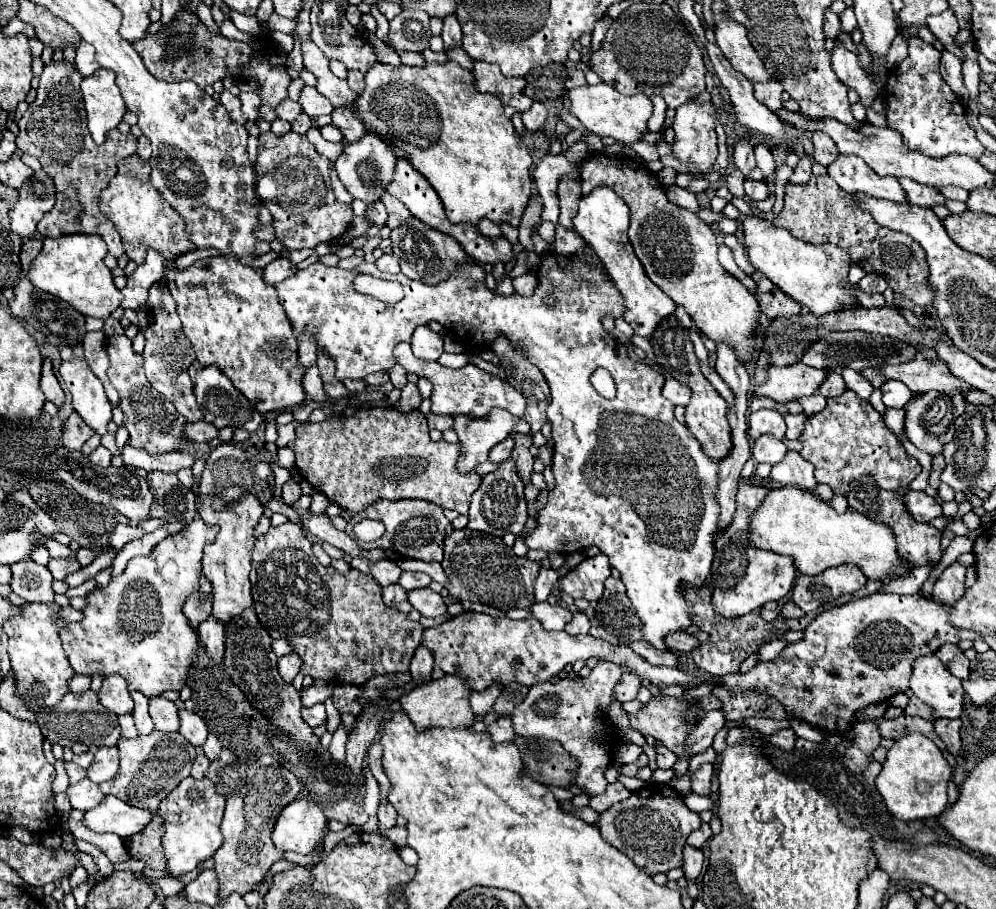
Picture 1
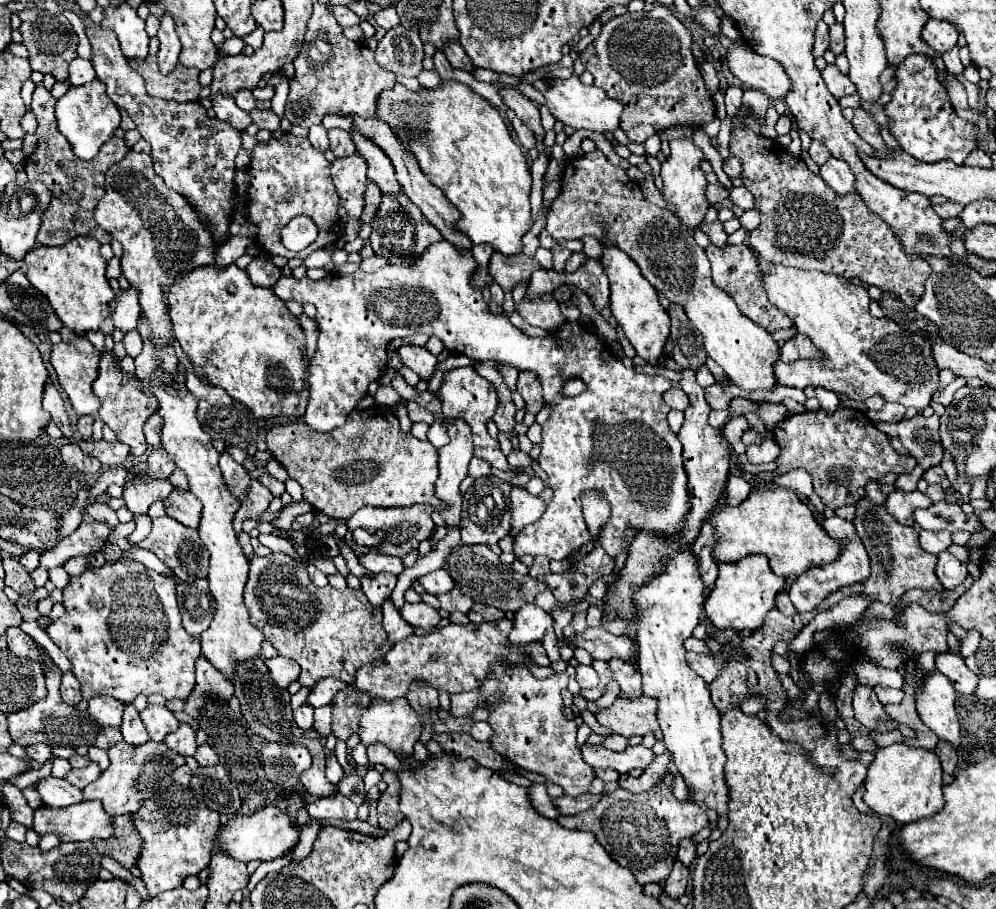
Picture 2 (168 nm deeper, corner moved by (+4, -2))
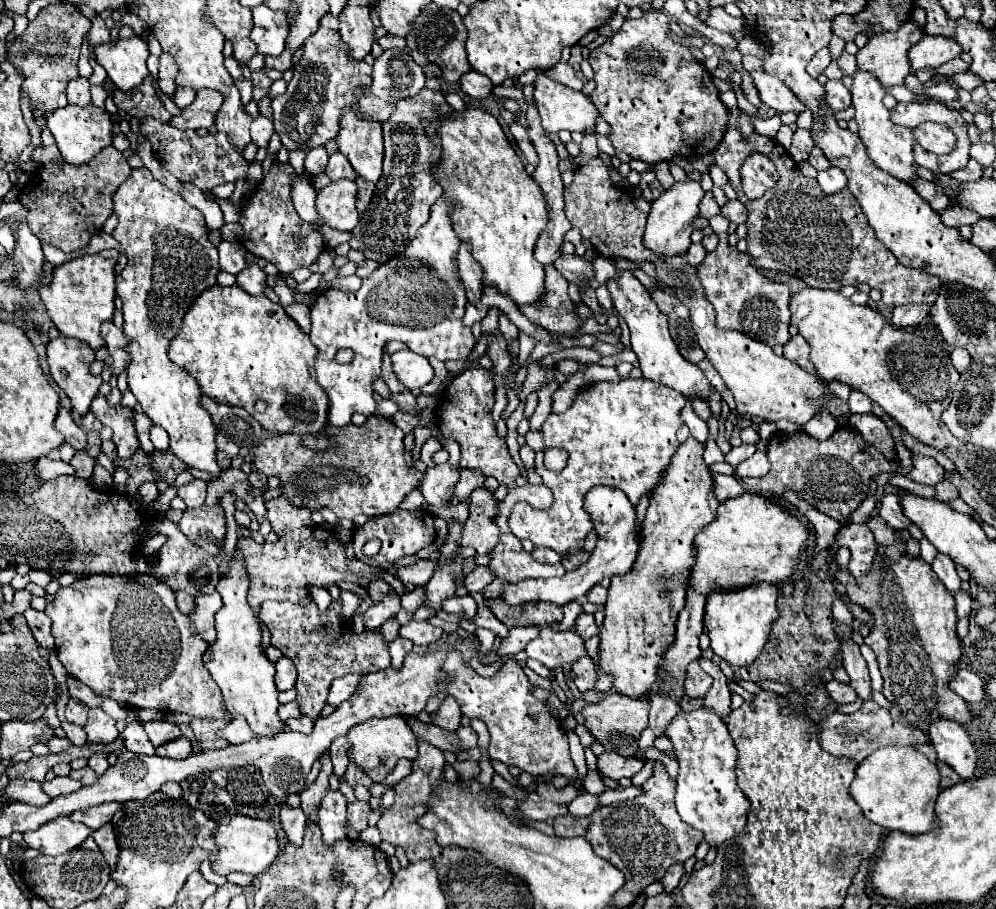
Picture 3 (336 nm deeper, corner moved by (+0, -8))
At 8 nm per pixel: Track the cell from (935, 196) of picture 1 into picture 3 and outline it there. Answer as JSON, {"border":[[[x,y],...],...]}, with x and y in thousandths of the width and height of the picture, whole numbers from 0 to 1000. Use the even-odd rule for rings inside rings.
{"border":[[[956,228],[956,230],[948,230],[946,232],[946,245],[948,248],[954,248],[954,250],[966,250],[966,248],[978,248],[984,237],[974,232],[974,230],[968,230],[968,228]]]}

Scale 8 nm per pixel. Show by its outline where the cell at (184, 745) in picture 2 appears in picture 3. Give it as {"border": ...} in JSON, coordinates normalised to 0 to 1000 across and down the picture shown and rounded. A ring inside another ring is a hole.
{"border":[[[185,811],[181,815],[171,815],[171,817],[157,822],[157,831],[171,833],[171,835],[187,835],[191,828],[193,828],[193,820]]]}

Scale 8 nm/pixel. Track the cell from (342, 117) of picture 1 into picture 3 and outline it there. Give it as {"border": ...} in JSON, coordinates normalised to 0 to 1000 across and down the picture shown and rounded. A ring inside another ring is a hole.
{"border":[[[335,168],[331,171],[329,184],[327,184],[327,193],[331,195],[331,199],[341,199],[341,197],[357,197],[357,188],[353,186],[353,182],[349,179],[349,175],[343,168]]]}

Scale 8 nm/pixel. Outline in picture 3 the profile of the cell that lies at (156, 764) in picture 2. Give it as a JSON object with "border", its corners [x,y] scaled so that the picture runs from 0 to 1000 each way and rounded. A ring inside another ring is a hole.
{"border":[[[104,883],[104,886],[96,886],[92,890],[84,890],[84,892],[76,892],[70,897],[72,903],[80,903],[84,905],[86,910],[90,910],[92,914],[110,905],[112,897],[120,890],[122,886],[112,886],[112,883]]]}

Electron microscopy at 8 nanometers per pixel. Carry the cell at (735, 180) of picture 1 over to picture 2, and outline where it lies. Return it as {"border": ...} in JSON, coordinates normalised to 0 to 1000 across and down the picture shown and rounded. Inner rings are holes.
{"border":[[[717,201],[717,204],[713,204],[711,206],[711,223],[713,226],[719,226],[719,223],[723,223],[723,221],[727,221],[727,219],[731,219],[731,215],[733,215],[733,208],[729,208],[729,206],[725,206],[723,201]]]}

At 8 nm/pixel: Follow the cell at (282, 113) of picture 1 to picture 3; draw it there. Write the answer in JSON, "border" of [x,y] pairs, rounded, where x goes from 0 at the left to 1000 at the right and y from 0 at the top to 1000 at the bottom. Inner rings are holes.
{"border":[[[259,127],[255,133],[253,133],[253,155],[259,160],[259,162],[269,162],[269,155],[275,146],[275,140],[273,140],[273,133],[265,127]]]}

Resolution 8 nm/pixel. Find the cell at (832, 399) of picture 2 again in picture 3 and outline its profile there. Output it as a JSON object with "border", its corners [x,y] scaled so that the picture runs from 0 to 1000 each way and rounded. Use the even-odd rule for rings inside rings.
{"border":[[[823,454],[823,459],[817,459],[815,463],[811,463],[804,470],[805,474],[821,485],[829,485],[839,472],[841,465],[835,459],[831,459],[831,454]]]}

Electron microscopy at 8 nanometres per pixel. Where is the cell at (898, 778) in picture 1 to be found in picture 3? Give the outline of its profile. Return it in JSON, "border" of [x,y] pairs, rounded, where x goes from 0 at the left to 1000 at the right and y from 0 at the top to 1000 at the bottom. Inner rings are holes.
{"border":[[[884,822],[859,846],[859,857],[853,864],[853,875],[865,890],[865,897],[892,912],[912,919],[930,916],[938,903],[938,881],[944,872],[944,853],[918,822]]]}

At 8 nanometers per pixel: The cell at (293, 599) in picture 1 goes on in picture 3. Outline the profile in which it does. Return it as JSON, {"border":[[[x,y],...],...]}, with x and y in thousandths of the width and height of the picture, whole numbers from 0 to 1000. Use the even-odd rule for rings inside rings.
{"border":[[[267,661],[263,666],[261,681],[273,696],[273,712],[281,714],[283,721],[289,723],[297,734],[297,771],[303,787],[311,791],[321,789],[331,751],[337,745],[345,745],[349,740],[373,740],[392,734],[390,712],[382,694],[367,694],[363,699],[351,696],[349,690],[341,688],[341,663],[333,663],[329,674],[321,677],[315,663],[305,670],[305,666],[293,666],[289,661]]]}

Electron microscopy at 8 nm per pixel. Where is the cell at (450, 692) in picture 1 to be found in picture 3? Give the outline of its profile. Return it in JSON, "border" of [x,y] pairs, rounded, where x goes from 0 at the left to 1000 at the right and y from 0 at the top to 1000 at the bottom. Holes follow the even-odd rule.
{"border":[[[386,789],[386,791],[369,791],[365,795],[355,798],[349,804],[349,815],[351,815],[351,824],[349,824],[349,835],[357,842],[361,842],[365,846],[365,850],[373,857],[373,859],[386,859],[388,853],[396,846],[396,842],[400,839],[400,835],[408,833],[408,835],[418,835],[420,831],[420,822],[418,822],[418,811],[416,806],[410,802],[408,791],[406,789]]]}

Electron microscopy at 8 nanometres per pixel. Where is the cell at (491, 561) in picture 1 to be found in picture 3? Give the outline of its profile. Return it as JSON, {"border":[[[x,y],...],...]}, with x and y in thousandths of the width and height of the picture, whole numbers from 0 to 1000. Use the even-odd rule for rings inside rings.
{"border":[[[496,659],[492,661],[492,672],[504,683],[508,690],[554,690],[564,683],[566,674],[564,668],[550,666],[550,663],[538,663],[538,666],[520,666],[514,668],[508,661]]]}

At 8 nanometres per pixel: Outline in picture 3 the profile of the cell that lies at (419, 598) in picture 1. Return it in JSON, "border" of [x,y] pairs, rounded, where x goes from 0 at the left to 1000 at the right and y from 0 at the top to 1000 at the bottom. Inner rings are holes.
{"border":[[[416,681],[410,688],[402,690],[400,699],[406,703],[412,703],[416,710],[422,710],[422,712],[436,710],[442,703],[438,690],[434,690],[430,683],[416,683]]]}

